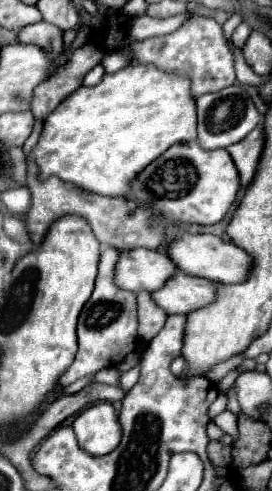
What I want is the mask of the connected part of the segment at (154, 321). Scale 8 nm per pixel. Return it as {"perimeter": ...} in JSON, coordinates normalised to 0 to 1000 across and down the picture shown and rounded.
{"perimeter":[[[544,593],[507,597],[507,686],[551,695],[603,666],[610,646],[618,642],[581,629]]]}

